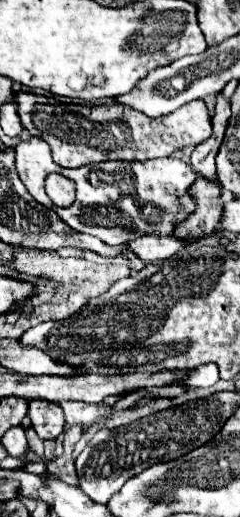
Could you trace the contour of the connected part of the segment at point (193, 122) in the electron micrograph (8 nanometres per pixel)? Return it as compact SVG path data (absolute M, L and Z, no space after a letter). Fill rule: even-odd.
M17 93L17 109L23 127L51 145L53 159L61 167L83 167L89 163L111 159L157 159L167 157L185 145L199 145L211 137L211 121L207 109L195 109L187 103L159 119L147 119L139 111L121 105L81 107L81 105L29 105Z

